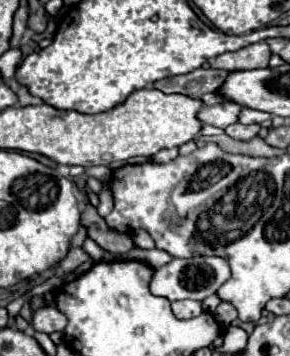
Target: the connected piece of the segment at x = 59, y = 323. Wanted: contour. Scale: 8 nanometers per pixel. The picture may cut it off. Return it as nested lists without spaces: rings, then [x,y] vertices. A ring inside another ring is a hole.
[[[45,306],[45,308],[39,308],[33,318],[31,318],[31,326],[33,330],[39,330],[39,332],[61,332],[67,324],[67,318],[63,312],[59,312],[55,306]]]

